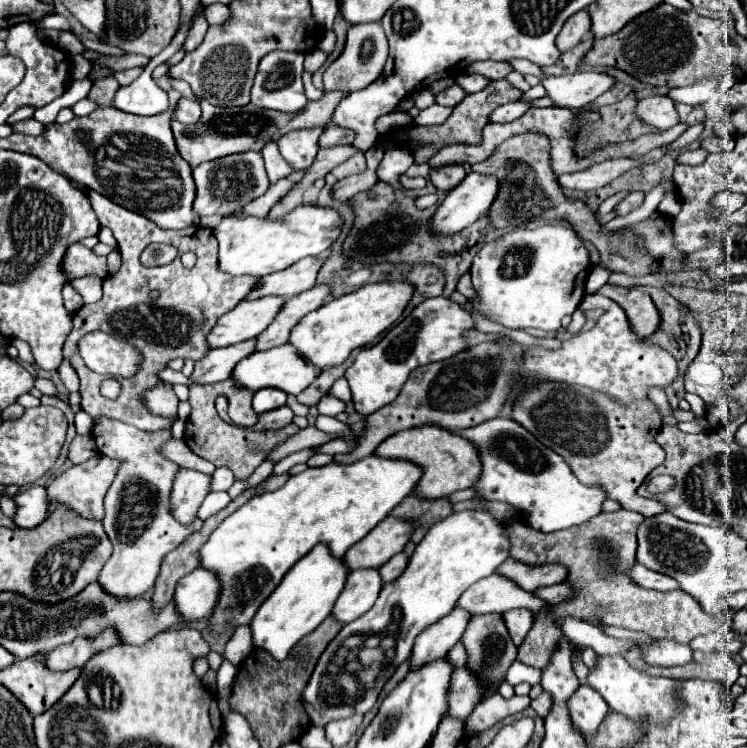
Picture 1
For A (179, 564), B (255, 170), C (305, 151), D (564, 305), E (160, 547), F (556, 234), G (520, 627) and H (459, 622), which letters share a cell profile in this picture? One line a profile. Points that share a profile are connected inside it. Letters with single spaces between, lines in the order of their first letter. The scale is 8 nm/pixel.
A
B
C
D F
E
G
H

